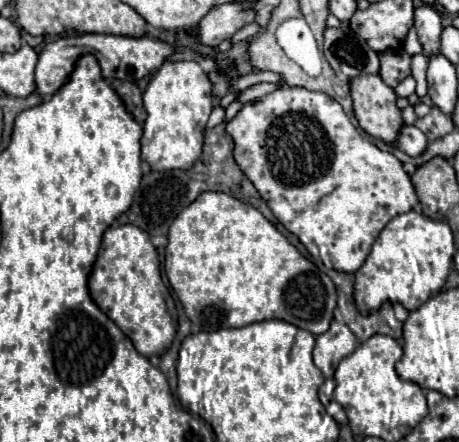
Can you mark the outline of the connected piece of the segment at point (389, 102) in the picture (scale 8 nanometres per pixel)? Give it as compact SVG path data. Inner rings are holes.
M364 74L350 82L350 92L360 128L386 144L396 144L404 120L396 106L394 90L386 86L380 76Z

